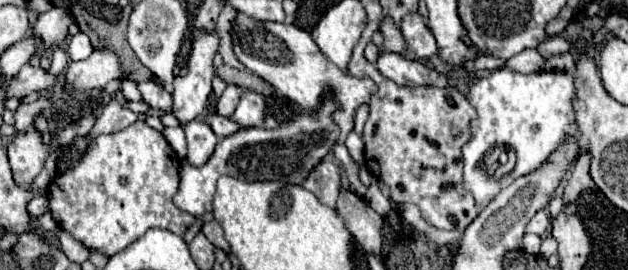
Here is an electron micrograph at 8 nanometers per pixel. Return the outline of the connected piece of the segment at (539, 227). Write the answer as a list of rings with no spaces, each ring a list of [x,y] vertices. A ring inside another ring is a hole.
[[[538,211],[532,217],[532,221],[528,223],[526,233],[534,233],[534,235],[540,235],[542,237],[546,233],[546,229],[548,229],[548,215],[546,215],[546,211]]]

